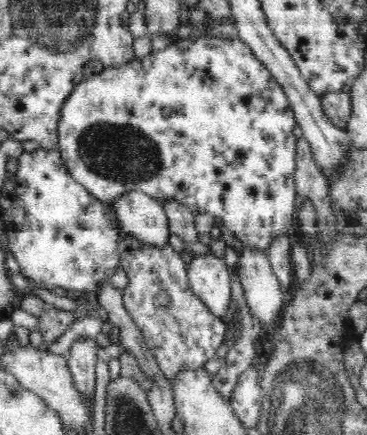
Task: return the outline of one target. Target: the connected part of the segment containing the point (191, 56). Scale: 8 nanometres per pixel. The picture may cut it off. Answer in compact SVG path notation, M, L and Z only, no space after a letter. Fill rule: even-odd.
M202 35L198 39L174 40L165 50L153 51L122 67L104 67L101 72L94 73L86 80L83 79L74 87L62 105L58 123L58 149L70 174L96 199L104 201L108 206L122 193L132 191L143 192L159 201L174 199L174 202L182 203L188 207L192 214L208 212L215 218L222 218L223 225L242 241L244 247L253 246L253 248L265 252L272 242L278 240L278 237L293 232L297 214L294 207L294 197L297 193L294 182L297 139L292 132L294 132L296 124L294 113L290 108L290 101L288 101L282 85L277 84L272 73L255 57L250 47L242 43L238 37L223 40ZM166 110L170 112L168 116L164 116Z

